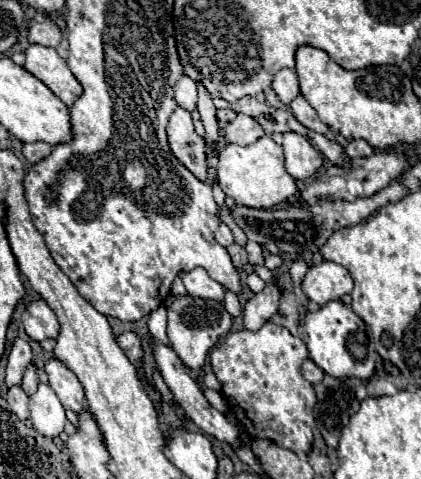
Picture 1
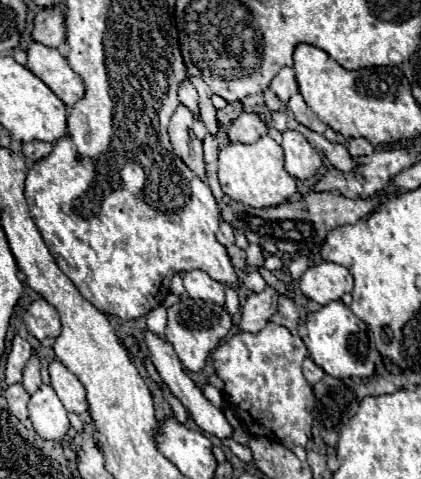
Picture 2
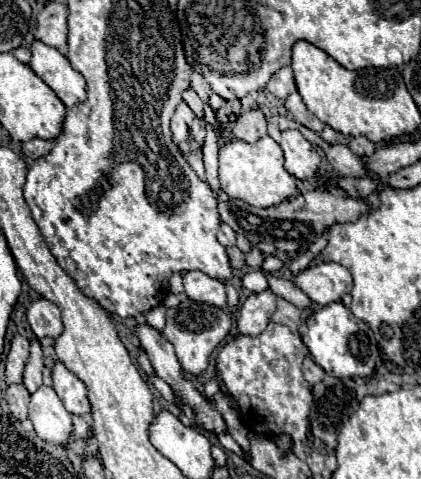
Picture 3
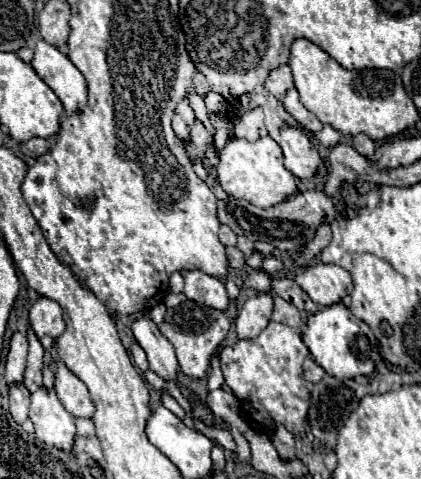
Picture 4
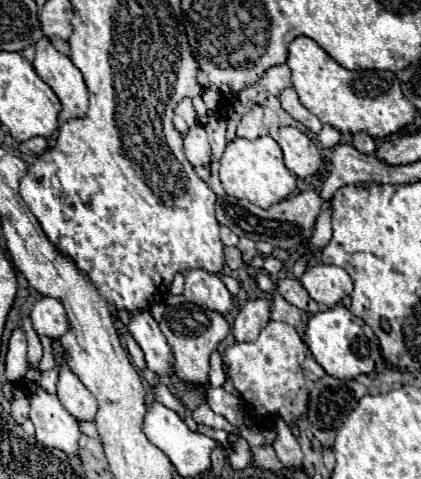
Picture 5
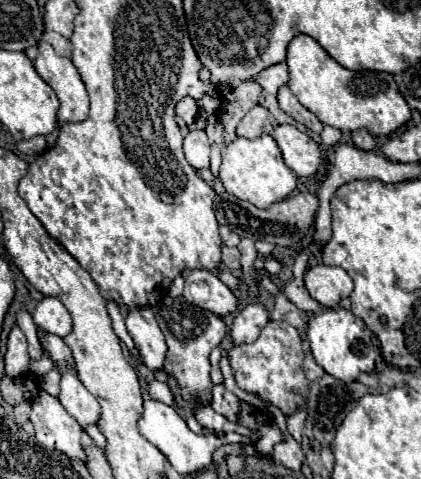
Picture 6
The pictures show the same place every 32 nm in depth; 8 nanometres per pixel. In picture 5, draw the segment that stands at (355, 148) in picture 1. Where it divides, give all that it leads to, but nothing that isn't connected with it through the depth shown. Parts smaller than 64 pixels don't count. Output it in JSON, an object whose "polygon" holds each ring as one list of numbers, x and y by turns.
{"polygon":[[358,132,358,134,354,134,354,148,360,150,360,152,364,152,364,154,374,154,376,142,366,132]]}

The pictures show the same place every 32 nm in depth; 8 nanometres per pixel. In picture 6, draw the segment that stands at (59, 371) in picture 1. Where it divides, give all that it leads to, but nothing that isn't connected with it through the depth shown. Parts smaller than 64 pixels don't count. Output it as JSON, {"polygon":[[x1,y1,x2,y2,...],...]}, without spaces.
{"polygon":[[68,370,62,372,58,400,66,408,66,412,72,418,76,418,76,422,82,428,98,424,98,420,100,420,98,400,84,388,84,384,78,380,78,376]]}

